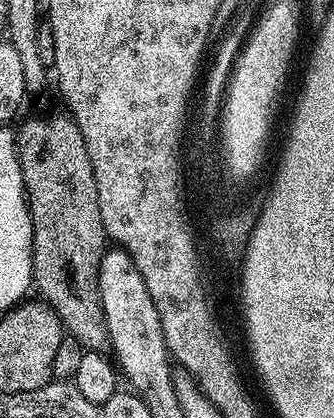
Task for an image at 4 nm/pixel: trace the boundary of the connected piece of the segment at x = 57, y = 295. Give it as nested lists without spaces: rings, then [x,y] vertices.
[[[71,117],[64,118],[32,118],[24,127],[18,130],[18,145],[20,147],[20,167],[22,168],[22,180],[24,181],[24,193],[28,196],[28,211],[32,217],[32,280],[34,290],[43,301],[47,302],[48,307],[60,317],[65,331],[71,337],[77,338],[85,351],[103,351],[109,345],[107,322],[104,319],[103,304],[99,296],[99,272],[103,256],[106,253],[106,235],[104,233],[104,221],[100,216],[98,208],[98,196],[96,195],[96,185],[94,184],[94,172],[90,164],[90,158],[86,152],[86,146],[82,140],[82,134],[78,132],[75,122]]]

